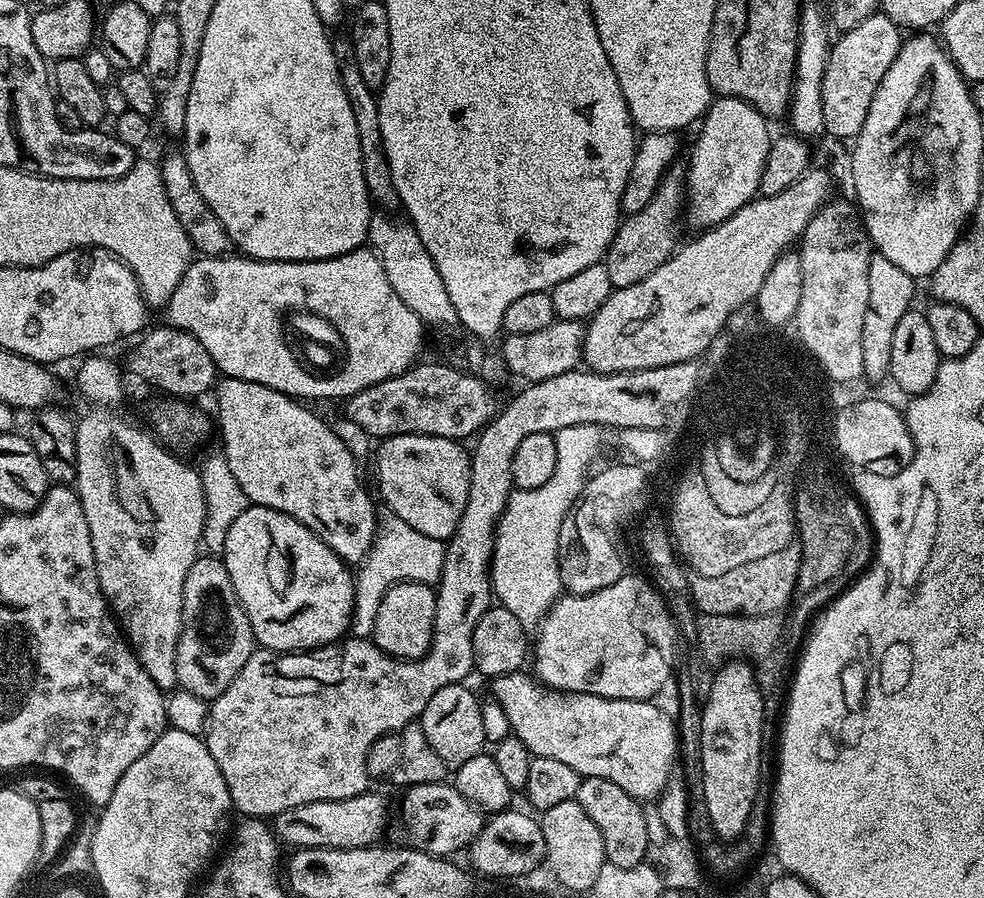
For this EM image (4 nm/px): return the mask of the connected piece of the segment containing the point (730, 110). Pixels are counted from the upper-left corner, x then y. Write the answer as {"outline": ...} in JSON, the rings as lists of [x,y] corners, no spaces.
{"outline":[[[716,96],[708,105],[699,125],[700,137],[692,148],[692,157],[686,163],[686,220],[696,230],[707,230],[730,218],[739,208],[755,200],[760,191],[762,170],[770,154],[773,133],[768,133],[769,121],[750,102],[733,96]]]}

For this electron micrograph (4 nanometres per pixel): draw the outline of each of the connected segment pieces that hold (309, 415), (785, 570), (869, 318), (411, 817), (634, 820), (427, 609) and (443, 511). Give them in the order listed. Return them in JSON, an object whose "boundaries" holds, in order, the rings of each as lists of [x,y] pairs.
{"boundaries":[[[[229,376],[217,379],[214,385],[214,397],[216,396],[216,420],[220,423],[220,440],[224,443],[222,455],[228,459],[230,466],[230,474],[234,474],[234,479],[238,481],[238,486],[242,486],[242,494],[246,494],[246,498],[255,507],[269,508],[270,510],[278,510],[282,514],[286,514],[290,518],[294,518],[298,522],[302,522],[302,526],[306,526],[314,534],[318,534],[318,538],[322,538],[322,542],[326,542],[326,546],[330,546],[330,550],[334,550],[334,554],[338,554],[349,566],[359,565],[360,561],[368,555],[372,549],[372,539],[376,536],[376,525],[378,523],[378,511],[372,505],[372,500],[368,497],[366,489],[360,485],[360,472],[356,469],[358,464],[357,457],[350,454],[350,450],[342,442],[342,438],[338,438],[338,434],[334,434],[331,423],[326,419],[323,420],[316,412],[311,412],[307,403],[293,400],[291,396],[282,394],[278,390],[270,390],[270,386],[262,386],[258,382],[246,382],[242,378],[230,378]]],[[[792,546],[775,552],[762,560],[745,562],[739,567],[722,575],[722,580],[712,584],[710,602],[702,602],[701,613],[748,616],[773,614],[787,609],[794,590],[797,591],[800,578],[801,562],[794,556]]],[[[873,254],[870,258],[870,272],[866,274],[870,299],[866,302],[866,319],[862,322],[862,366],[867,379],[880,380],[888,376],[890,370],[890,342],[894,339],[894,329],[902,314],[913,307],[917,281],[906,270],[894,266],[890,258]]],[[[451,783],[443,784],[414,784],[407,789],[408,792],[404,796],[404,801],[400,804],[400,824],[404,827],[404,836],[411,847],[429,852],[435,856],[451,857],[452,852],[467,849],[471,845],[472,840],[482,830],[486,819],[485,813],[481,812],[475,804],[466,802],[466,798],[462,798],[462,794],[458,794],[458,790]]],[[[586,776],[578,786],[576,800],[590,814],[594,826],[598,826],[598,834],[602,834],[605,861],[615,866],[632,867],[645,863],[648,852],[648,820],[644,817],[645,805],[636,800],[622,786],[614,786],[606,778]]],[[[402,580],[384,592],[378,614],[374,618],[370,639],[388,656],[396,656],[400,660],[417,660],[430,650],[435,613],[435,587],[413,580]]],[[[402,434],[379,441],[376,480],[389,513],[426,538],[447,541],[466,510],[470,490],[470,456],[463,443],[450,438]]]]}

